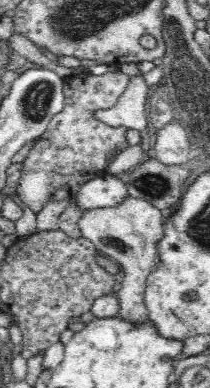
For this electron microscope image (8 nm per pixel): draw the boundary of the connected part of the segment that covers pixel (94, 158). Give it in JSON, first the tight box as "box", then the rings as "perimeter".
{"box":[16,71,130,214],"perimeter":[[[120,71],[106,73],[106,75],[91,75],[84,72],[72,75],[64,80],[64,109],[52,117],[47,131],[34,143],[27,157],[23,160],[20,178],[17,182],[16,193],[20,201],[24,202],[35,214],[42,211],[48,201],[70,201],[76,203],[80,186],[91,179],[107,175],[104,168],[107,166],[108,153],[119,149],[120,152],[129,147],[126,141],[126,127],[109,127],[99,121],[94,113],[102,109],[111,109],[116,105],[122,93],[130,83],[130,76]]]}

